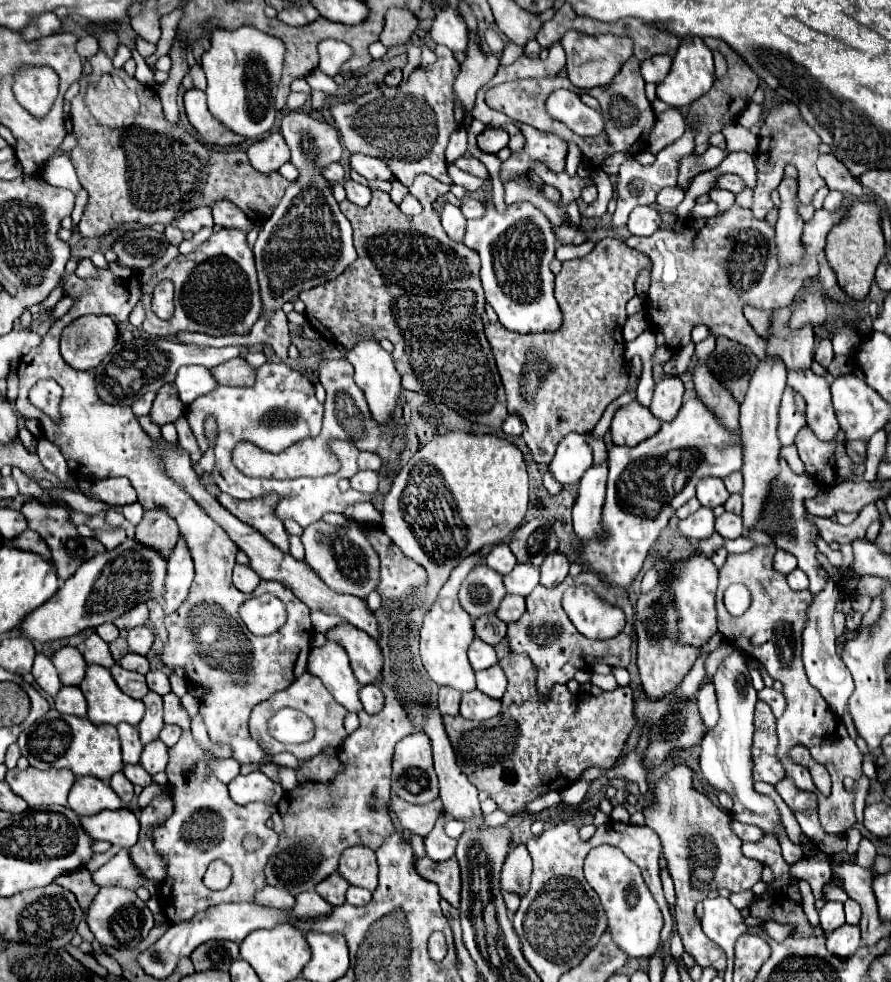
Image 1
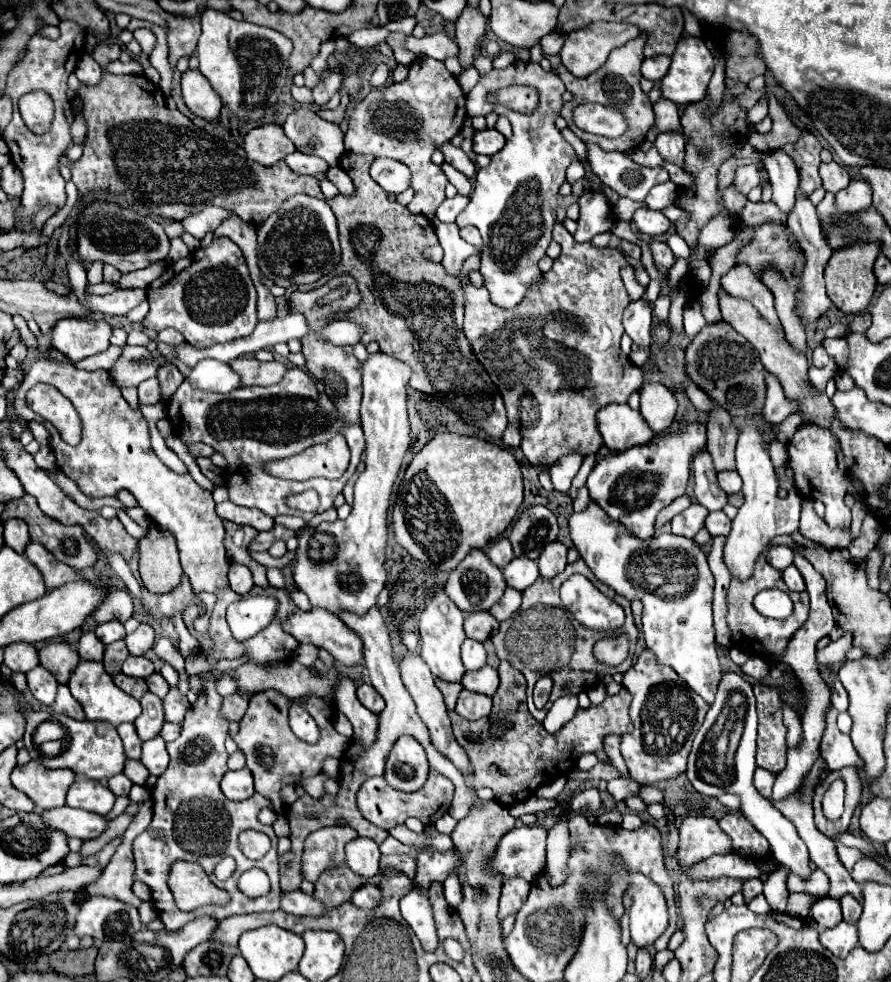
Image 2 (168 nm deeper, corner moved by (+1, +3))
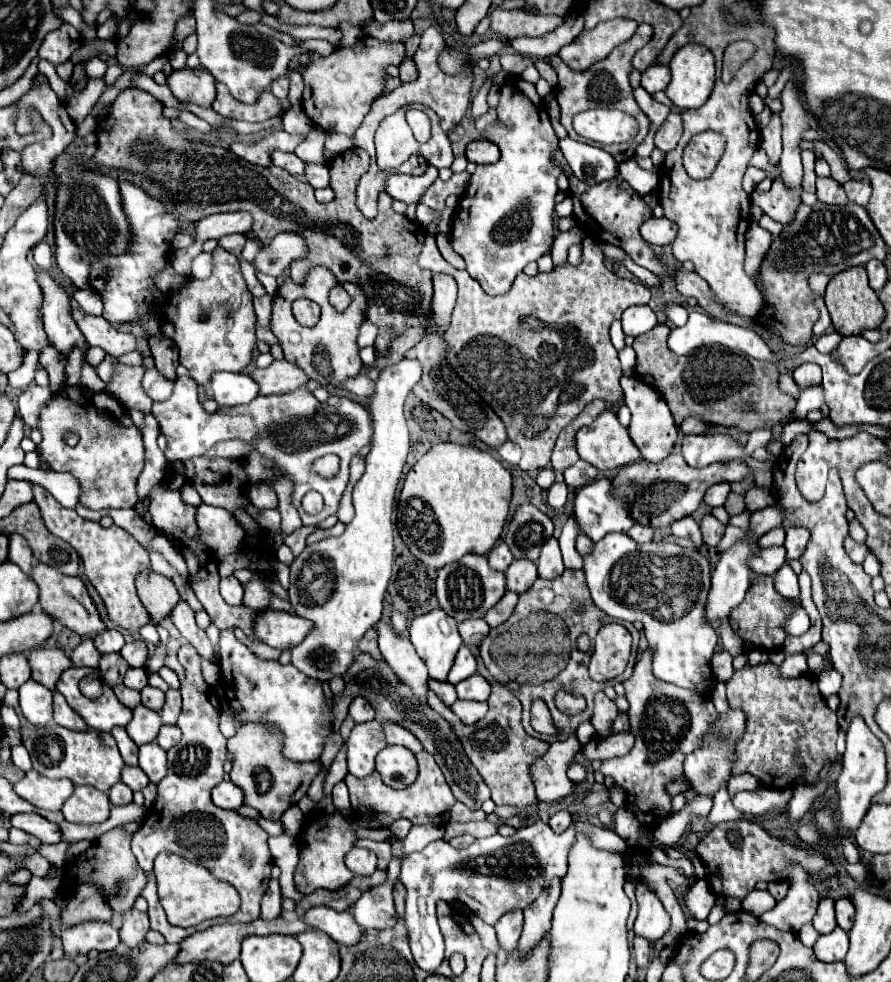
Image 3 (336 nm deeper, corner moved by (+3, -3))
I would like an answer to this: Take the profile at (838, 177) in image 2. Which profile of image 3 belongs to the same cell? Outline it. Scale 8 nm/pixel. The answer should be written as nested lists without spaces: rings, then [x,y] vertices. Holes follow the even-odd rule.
[[[818,177],[816,195],[818,195],[818,201],[828,203],[828,205],[846,205],[848,203],[848,197],[846,197],[842,185],[838,181],[834,181],[832,177]]]

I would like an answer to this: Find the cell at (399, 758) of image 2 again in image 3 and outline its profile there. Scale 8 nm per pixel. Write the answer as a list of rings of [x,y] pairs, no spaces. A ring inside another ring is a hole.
[[[384,747],[376,757],[376,771],[388,787],[406,789],[418,777],[418,761],[408,747]]]

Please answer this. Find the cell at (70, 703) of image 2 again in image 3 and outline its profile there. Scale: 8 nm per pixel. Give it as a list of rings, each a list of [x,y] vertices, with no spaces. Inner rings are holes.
[[[54,691],[54,721],[66,729],[72,729],[72,731],[88,729],[84,719],[66,703],[66,699],[58,691]]]

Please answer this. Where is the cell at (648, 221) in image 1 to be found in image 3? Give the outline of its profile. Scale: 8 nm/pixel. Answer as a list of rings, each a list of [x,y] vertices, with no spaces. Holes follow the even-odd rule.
[[[650,217],[640,227],[640,233],[642,233],[644,241],[648,241],[650,245],[660,245],[660,247],[672,243],[674,237],[676,237],[676,231],[678,231],[678,227],[672,221],[666,221],[664,217],[662,219]]]

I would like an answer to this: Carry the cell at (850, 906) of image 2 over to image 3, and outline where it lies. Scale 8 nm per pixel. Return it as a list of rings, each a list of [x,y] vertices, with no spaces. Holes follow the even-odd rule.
[[[842,897],[842,899],[836,899],[836,921],[838,921],[838,927],[842,927],[844,931],[850,931],[850,927],[854,925],[854,905],[848,897]]]

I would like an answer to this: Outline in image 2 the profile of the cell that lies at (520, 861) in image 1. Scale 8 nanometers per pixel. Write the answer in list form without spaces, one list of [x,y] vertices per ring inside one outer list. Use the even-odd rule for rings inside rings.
[[[512,879],[506,881],[506,885],[502,887],[502,895],[500,895],[500,909],[498,909],[498,919],[504,921],[508,915],[516,915],[520,911],[520,907],[524,905],[528,891],[532,885],[528,885],[526,881],[520,879]]]

